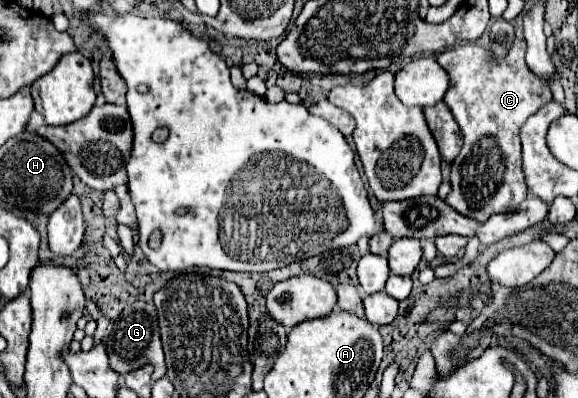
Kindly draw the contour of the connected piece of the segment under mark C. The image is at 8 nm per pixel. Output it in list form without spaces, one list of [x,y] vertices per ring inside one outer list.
[[[515,40],[501,64],[487,64],[485,58],[487,50],[475,44],[457,46],[437,56],[451,78],[443,100],[463,132],[463,148],[451,166],[453,190],[445,202],[479,224],[491,214],[515,210],[529,196],[521,168],[519,134],[525,118],[551,100],[549,86],[541,86],[525,66],[525,40]]]

